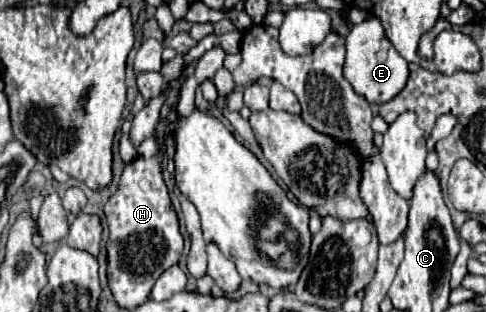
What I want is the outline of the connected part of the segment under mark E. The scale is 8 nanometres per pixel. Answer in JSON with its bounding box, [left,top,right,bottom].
[343,16,409,104]

